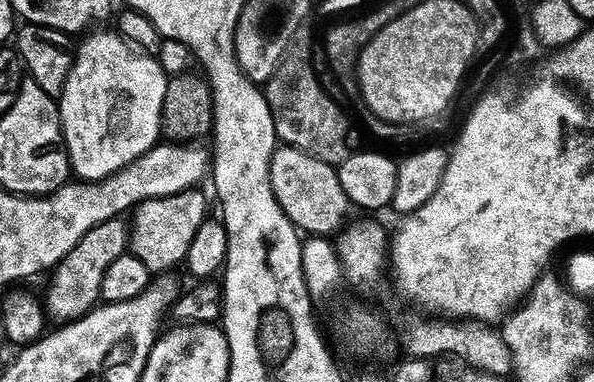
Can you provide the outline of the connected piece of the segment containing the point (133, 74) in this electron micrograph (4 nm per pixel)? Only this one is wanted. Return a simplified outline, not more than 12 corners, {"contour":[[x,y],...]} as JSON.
{"contour":[[119,32],[79,42],[59,97],[71,172],[161,144],[170,77]]}

